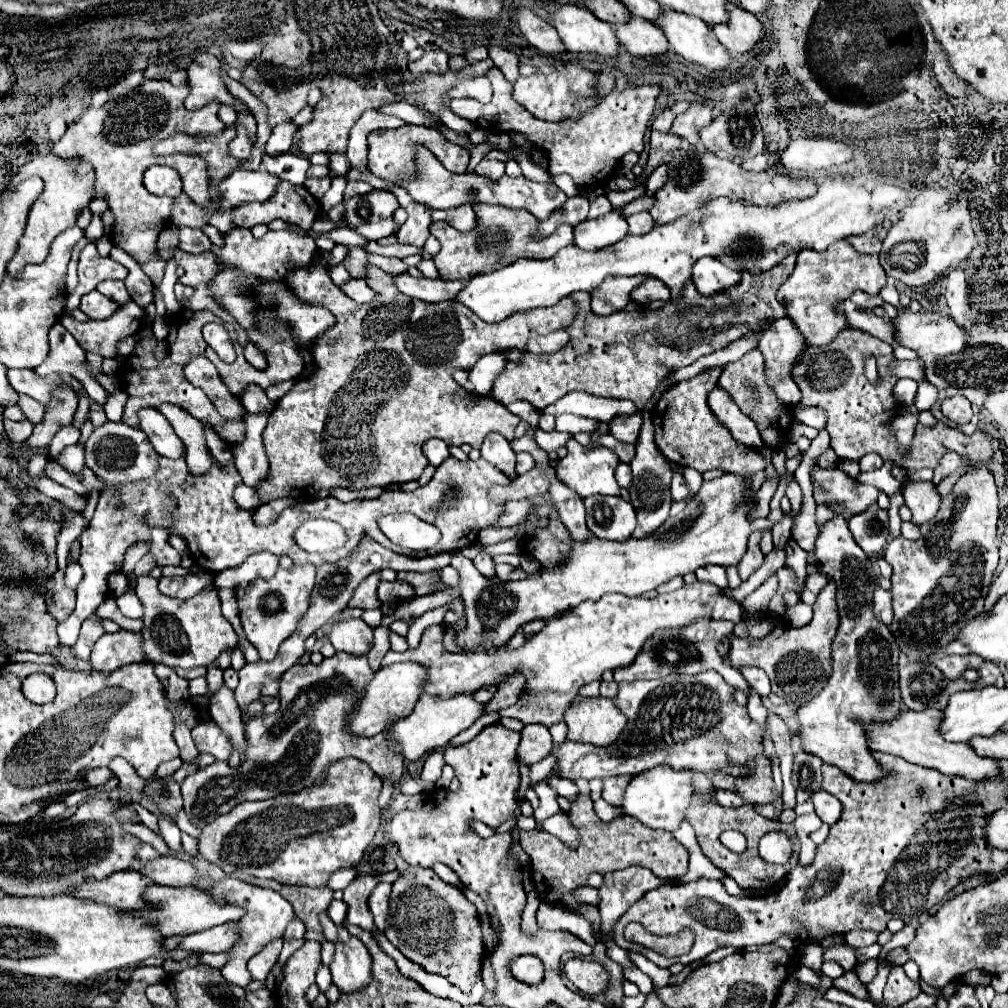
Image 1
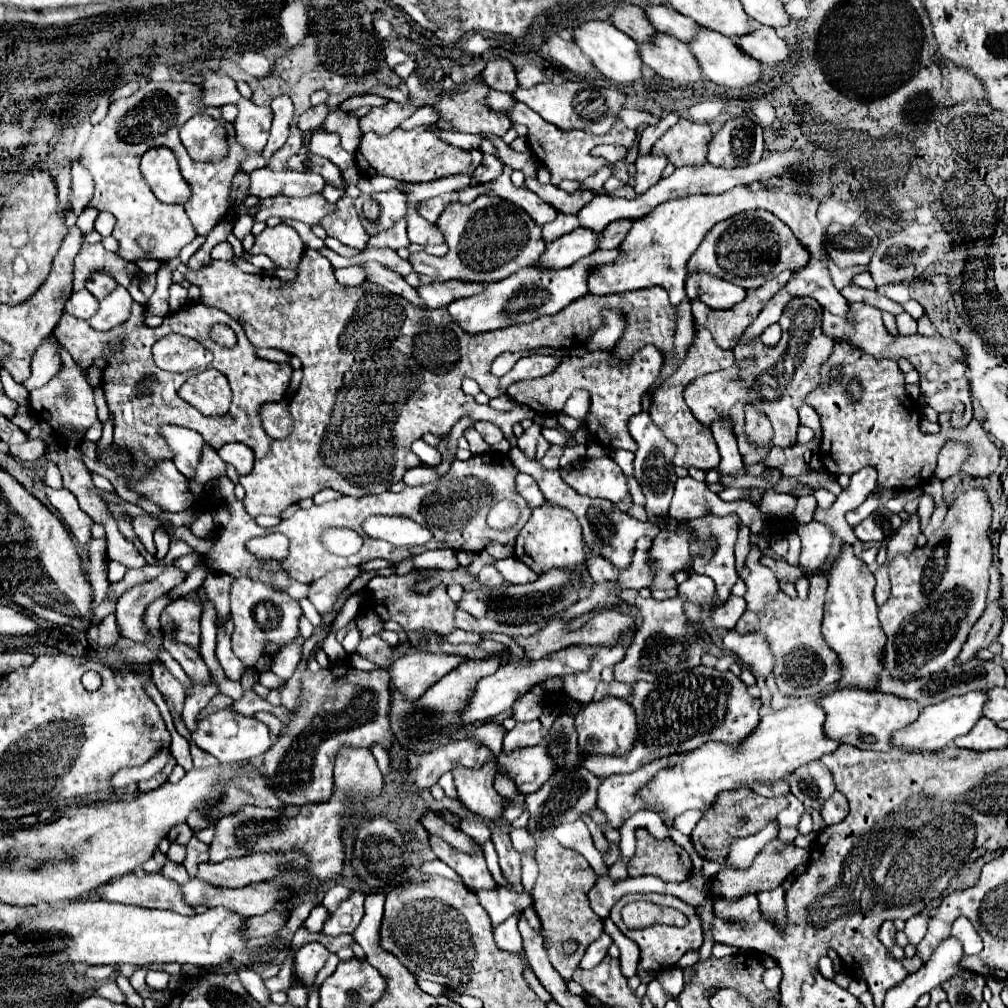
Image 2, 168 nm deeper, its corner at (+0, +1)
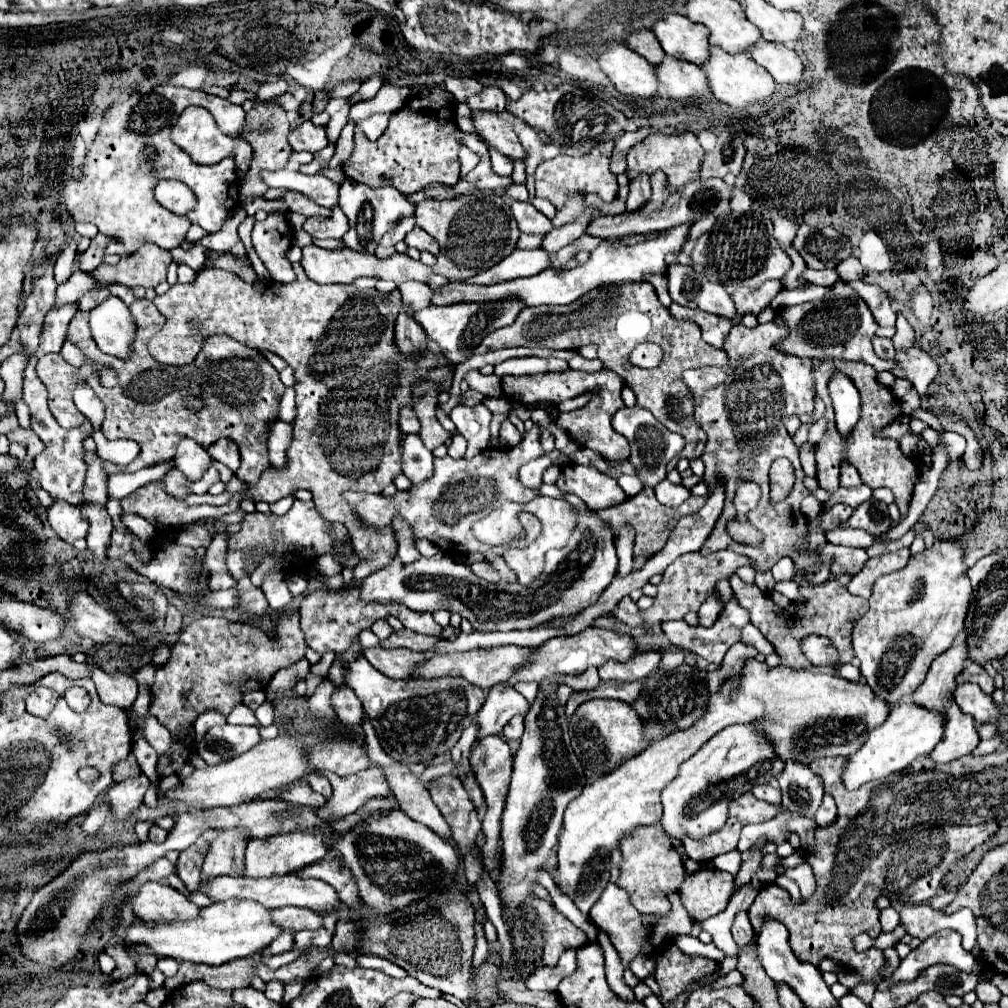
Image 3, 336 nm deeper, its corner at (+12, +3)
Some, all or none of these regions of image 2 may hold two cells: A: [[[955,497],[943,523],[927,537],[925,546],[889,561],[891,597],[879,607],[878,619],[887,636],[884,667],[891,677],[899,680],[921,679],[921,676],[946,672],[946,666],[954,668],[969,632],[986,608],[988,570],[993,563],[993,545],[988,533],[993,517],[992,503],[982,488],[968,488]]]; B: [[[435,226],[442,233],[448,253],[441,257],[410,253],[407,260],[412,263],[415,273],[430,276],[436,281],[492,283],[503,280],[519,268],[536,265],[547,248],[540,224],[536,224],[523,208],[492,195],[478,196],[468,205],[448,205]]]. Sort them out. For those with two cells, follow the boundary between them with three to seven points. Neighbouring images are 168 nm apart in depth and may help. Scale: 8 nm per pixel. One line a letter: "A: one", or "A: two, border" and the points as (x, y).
A: one
B: one

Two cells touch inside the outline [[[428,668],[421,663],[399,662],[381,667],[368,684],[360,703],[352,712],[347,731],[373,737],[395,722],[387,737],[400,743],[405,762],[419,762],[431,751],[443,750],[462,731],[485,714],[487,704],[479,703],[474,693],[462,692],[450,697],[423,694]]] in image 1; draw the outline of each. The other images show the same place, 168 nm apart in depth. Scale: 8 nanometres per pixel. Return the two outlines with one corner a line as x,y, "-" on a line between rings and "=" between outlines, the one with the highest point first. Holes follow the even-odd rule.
399,662
381,667
368,684
357,709
352,712
347,731
362,737
373,737
383,731
389,723
398,722
408,716
423,694
427,680
428,668
421,663
=
462,692
450,697
421,694
414,710
395,722
387,737
400,743
405,762
419,762
431,751
443,750
462,731
485,714
487,704
479,703
474,693

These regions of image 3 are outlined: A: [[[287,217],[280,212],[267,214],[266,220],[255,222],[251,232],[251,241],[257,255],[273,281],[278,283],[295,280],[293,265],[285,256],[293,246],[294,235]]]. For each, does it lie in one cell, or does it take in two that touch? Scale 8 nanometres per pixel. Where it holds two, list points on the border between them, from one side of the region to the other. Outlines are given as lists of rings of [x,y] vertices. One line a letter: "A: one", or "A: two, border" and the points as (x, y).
A: one

